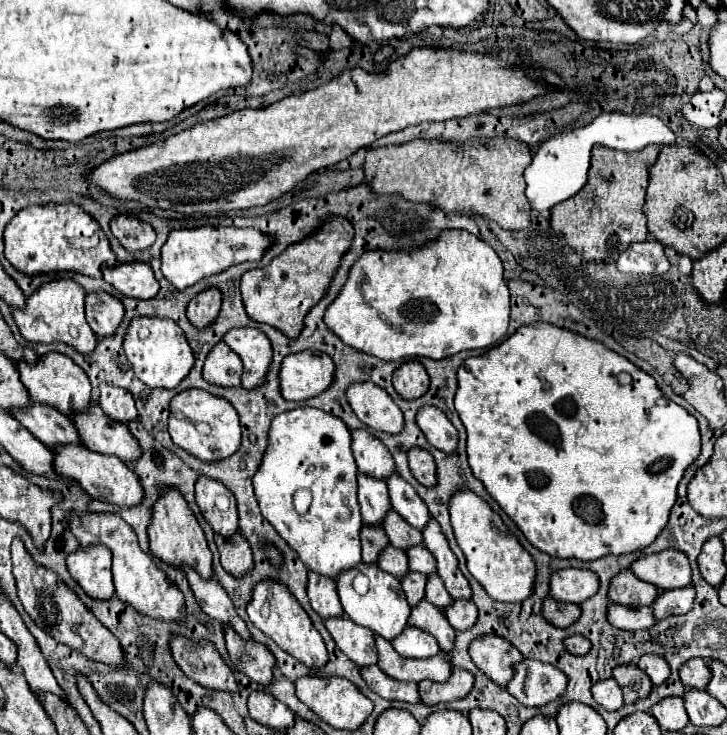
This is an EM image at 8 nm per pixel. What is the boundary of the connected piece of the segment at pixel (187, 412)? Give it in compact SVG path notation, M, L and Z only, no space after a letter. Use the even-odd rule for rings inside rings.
M188 388L170 400L168 432L180 448L200 460L222 460L240 448L240 422L234 406L200 388Z

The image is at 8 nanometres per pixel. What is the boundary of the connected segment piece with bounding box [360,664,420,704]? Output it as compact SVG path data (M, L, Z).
M376 664L360 668L362 678L366 680L368 688L372 688L378 696L386 700L404 700L410 704L418 704L418 684L416 682L400 682L386 676Z

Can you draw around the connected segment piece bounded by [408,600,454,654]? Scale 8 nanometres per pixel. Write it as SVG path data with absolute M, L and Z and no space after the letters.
M422 600L422 604L416 604L412 608L408 624L422 628L422 630L430 632L432 636L436 636L442 652L450 654L450 648L454 644L454 628L450 628L450 622L434 604L430 604L426 600Z

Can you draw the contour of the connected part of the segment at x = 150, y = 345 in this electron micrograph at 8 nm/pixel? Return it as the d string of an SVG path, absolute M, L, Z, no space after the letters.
M158 316L132 318L124 334L124 352L134 368L134 374L150 388L176 388L194 364L192 348L188 346L182 328L174 320Z

